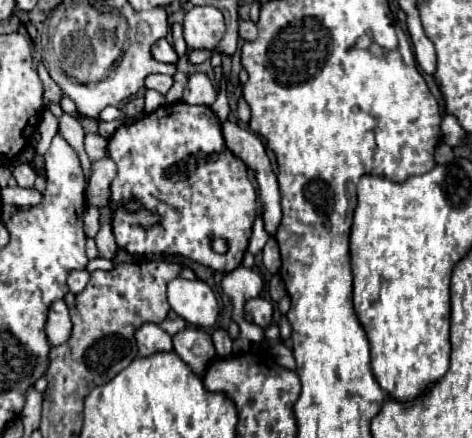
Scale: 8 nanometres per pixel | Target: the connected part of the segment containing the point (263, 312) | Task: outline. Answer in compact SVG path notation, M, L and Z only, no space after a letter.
M250 298L250 300L246 302L244 310L246 310L248 314L252 314L252 318L254 318L254 322L256 322L258 326L262 326L262 328L270 326L274 308L272 308L272 304L270 304L268 300L264 300L264 298Z

